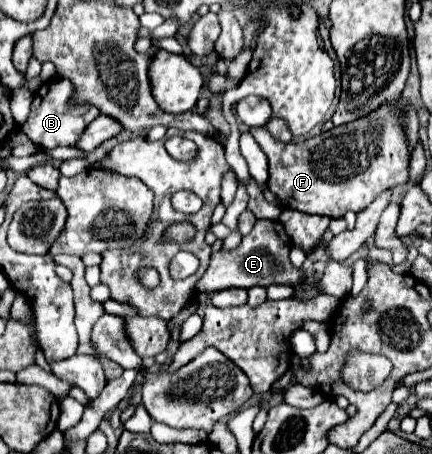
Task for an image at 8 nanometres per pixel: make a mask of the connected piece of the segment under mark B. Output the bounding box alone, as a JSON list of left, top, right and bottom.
[18,79,100,149]

